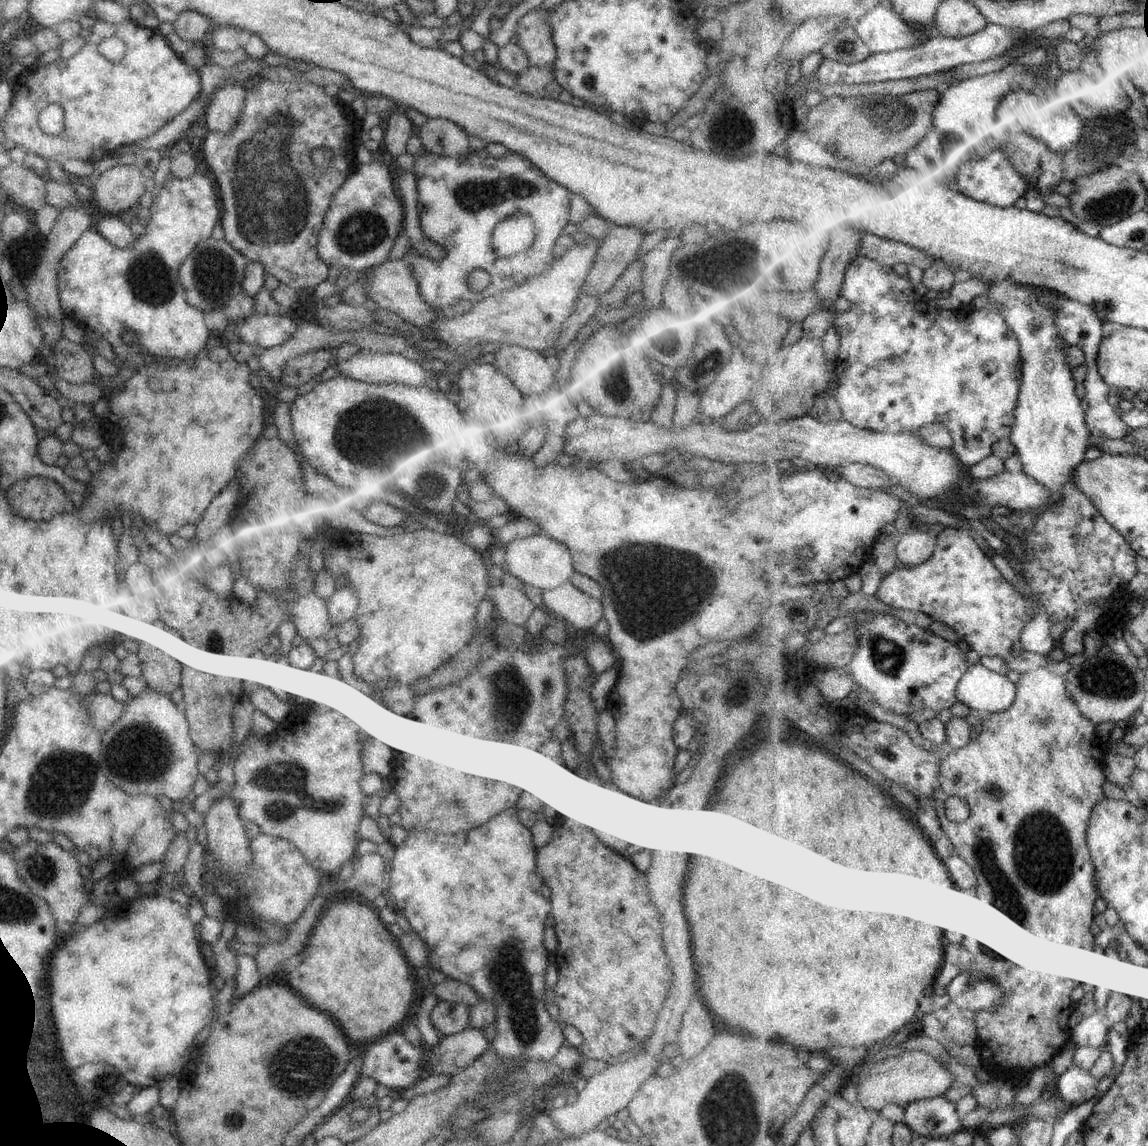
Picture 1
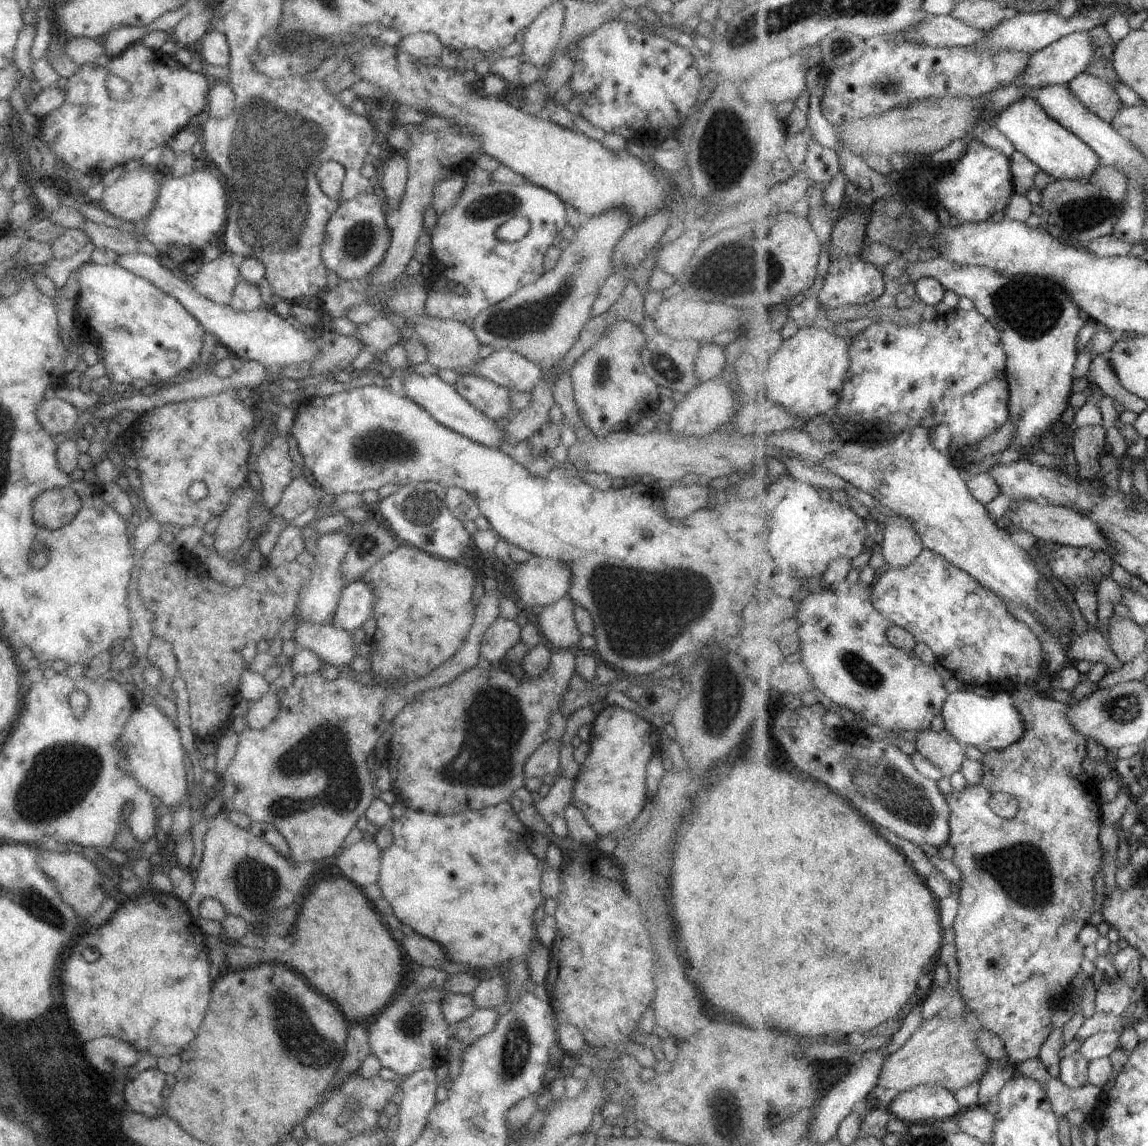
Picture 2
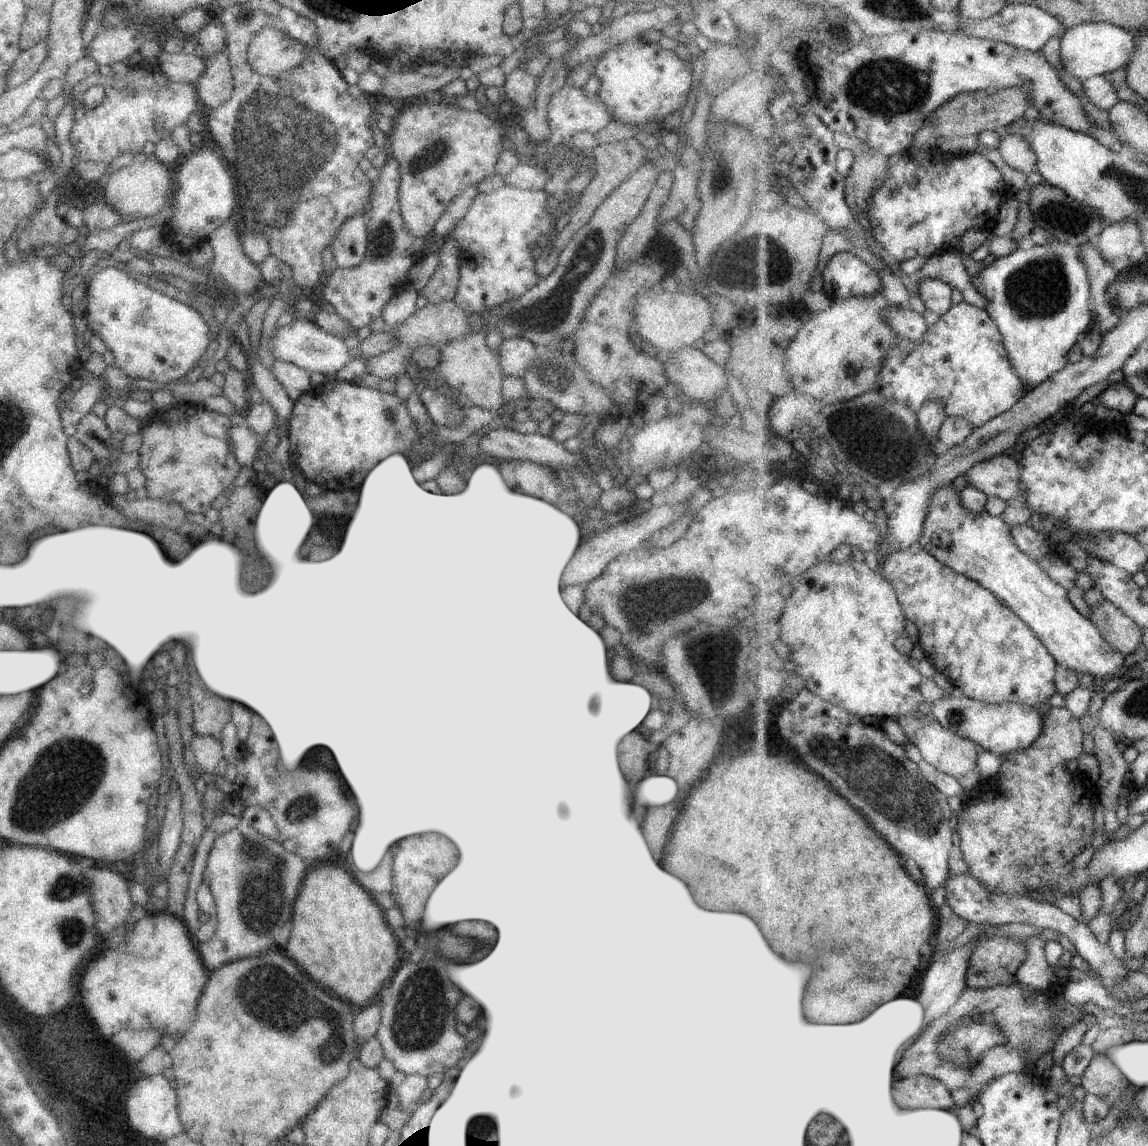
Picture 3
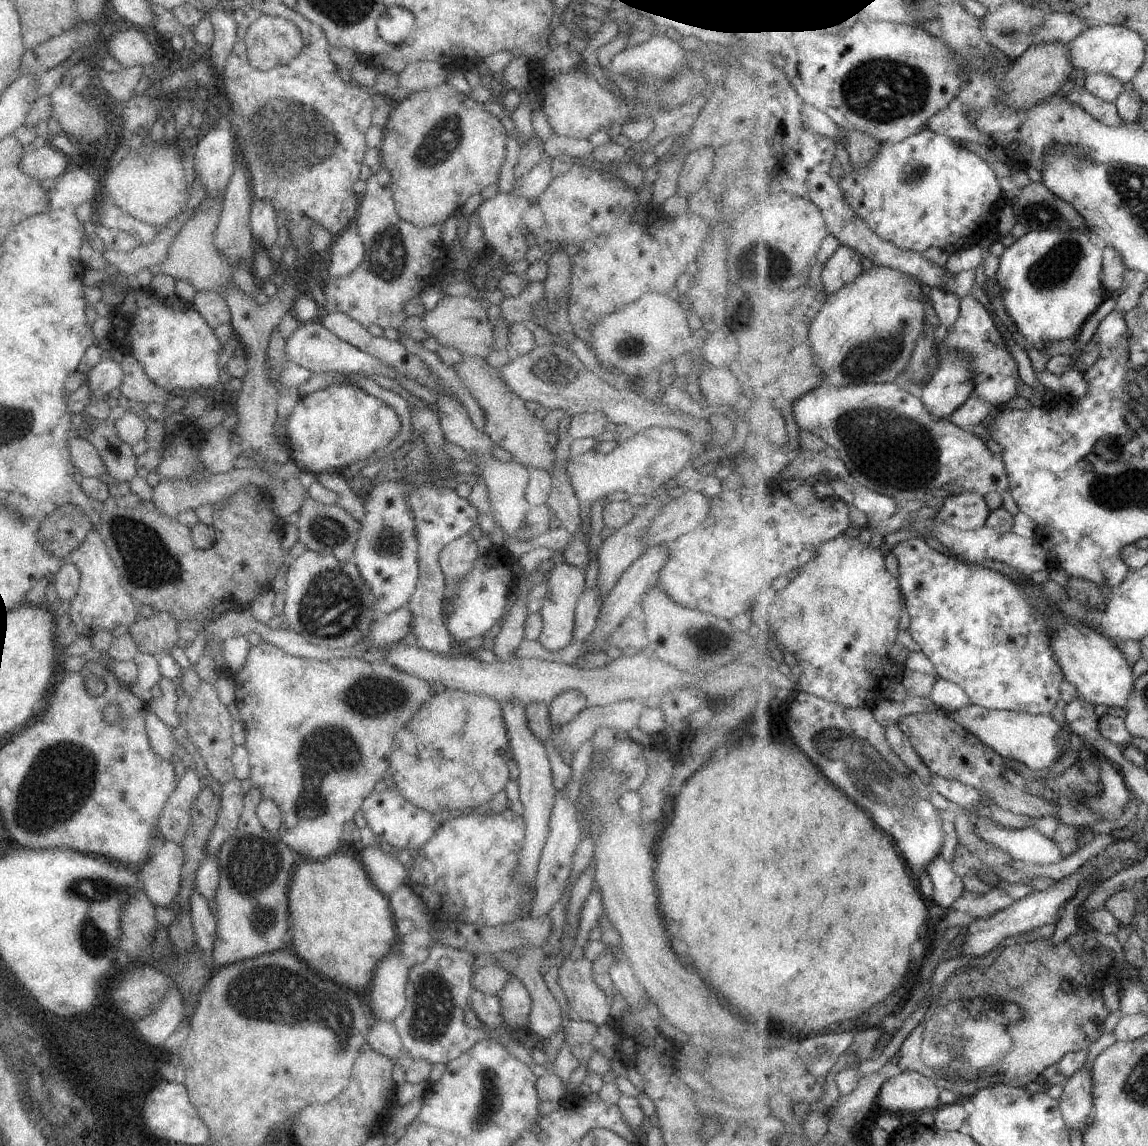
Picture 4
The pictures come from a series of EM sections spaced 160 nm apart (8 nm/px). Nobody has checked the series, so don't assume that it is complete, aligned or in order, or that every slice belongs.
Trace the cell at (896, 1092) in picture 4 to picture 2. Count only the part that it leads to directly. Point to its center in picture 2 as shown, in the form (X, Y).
(929, 1103)

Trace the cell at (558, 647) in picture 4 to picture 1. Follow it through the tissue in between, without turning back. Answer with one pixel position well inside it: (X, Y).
(566, 603)

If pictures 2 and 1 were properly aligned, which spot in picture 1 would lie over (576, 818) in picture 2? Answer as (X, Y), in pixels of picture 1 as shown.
(577, 831)

